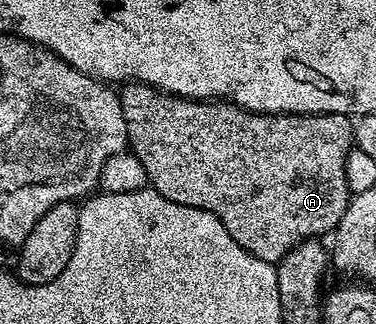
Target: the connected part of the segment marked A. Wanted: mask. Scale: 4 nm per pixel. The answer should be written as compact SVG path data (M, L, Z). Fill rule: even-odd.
M129 83L120 90L119 96L123 107L125 120L125 136L128 152L143 165L146 172L148 188L154 189L163 199L171 199L171 203L183 203L183 207L195 207L215 215L223 227L227 227L227 235L243 247L255 259L278 262L293 250L293 246L301 241L321 239L332 234L337 228L339 219L343 219L343 211L347 211L351 196L345 178L345 167L349 150L354 148L354 122L344 113L252 113L250 109L241 109L231 101L214 99L212 101L189 101L185 97L173 97L170 93L163 93L151 85Z

